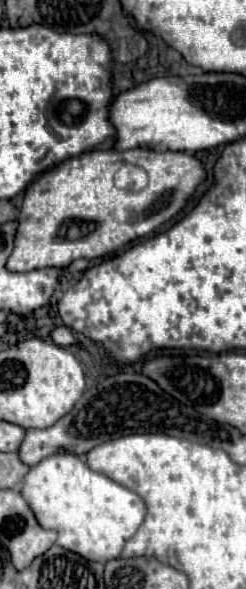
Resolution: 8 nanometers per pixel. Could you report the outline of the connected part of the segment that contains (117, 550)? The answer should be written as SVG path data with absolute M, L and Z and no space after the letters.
M67 452L47 456L31 466L23 476L21 494L29 502L37 522L47 530L57 530L59 546L101 564L119 558L125 542L145 518L145 502L139 494L91 470L79 456Z

